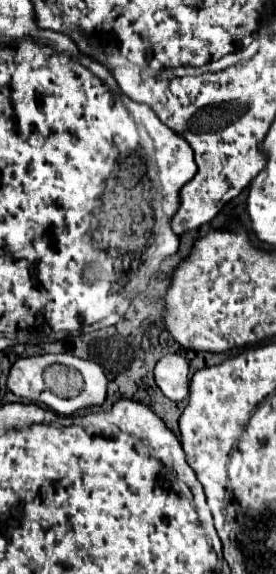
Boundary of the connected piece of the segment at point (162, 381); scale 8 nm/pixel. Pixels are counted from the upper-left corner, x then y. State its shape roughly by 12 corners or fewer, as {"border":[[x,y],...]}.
{"border":[[164,355],[154,379],[170,401],[188,395],[188,361]]}

